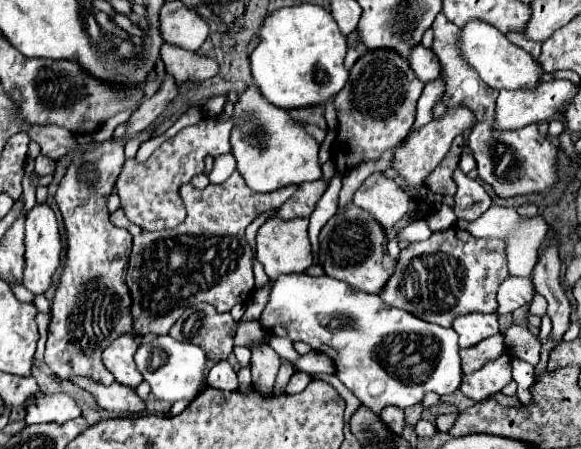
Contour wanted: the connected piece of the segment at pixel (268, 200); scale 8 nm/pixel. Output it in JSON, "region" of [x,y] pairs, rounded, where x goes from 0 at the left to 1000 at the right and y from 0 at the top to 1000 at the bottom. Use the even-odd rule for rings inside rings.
{"region":[[[410,383],[386,410],[361,410],[351,423],[317,410],[310,437],[324,481],[303,508],[275,517],[248,517],[203,463],[193,477],[193,499],[220,512],[231,535],[217,624],[227,655],[234,735],[272,739],[269,713],[296,713],[299,722],[324,682],[341,673],[358,673],[375,695],[396,695],[403,677],[423,677],[437,650],[437,561],[420,530],[420,512],[444,477],[482,463],[506,428],[509,414],[503,410],[468,432],[444,432],[423,414]]]}

